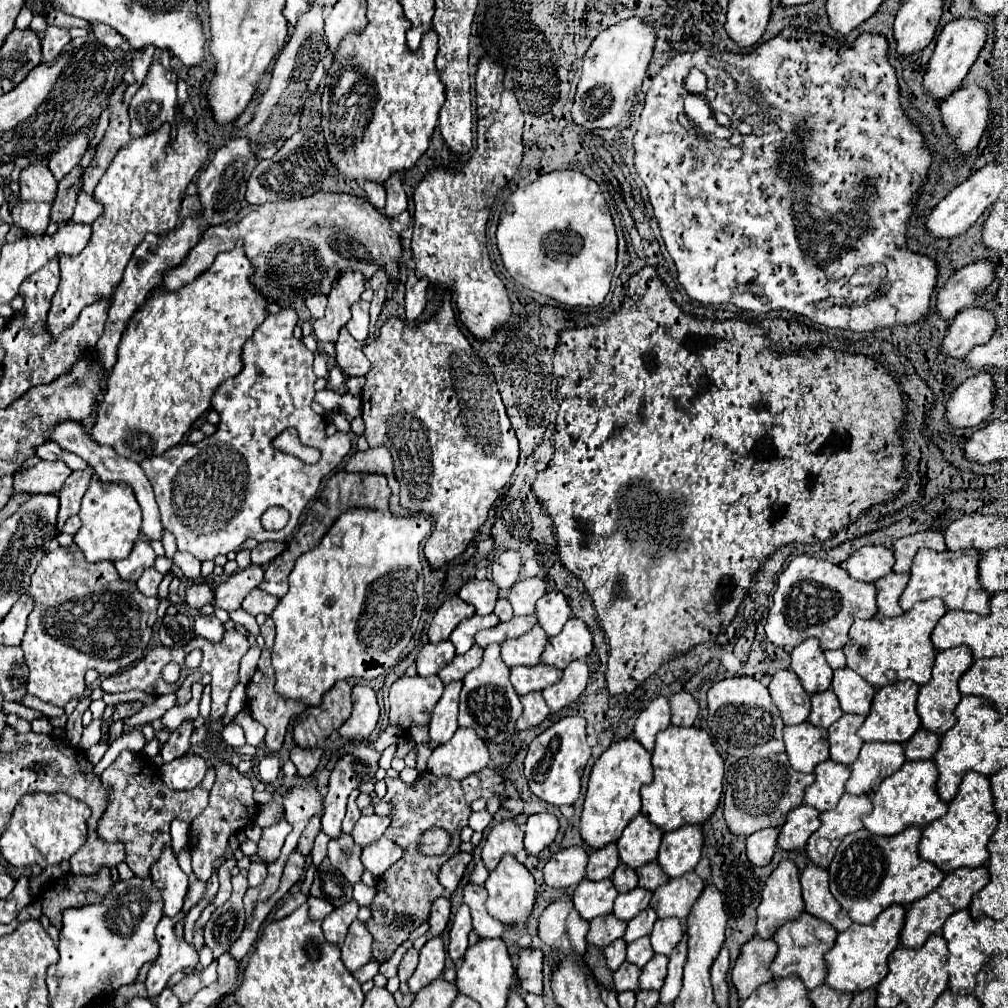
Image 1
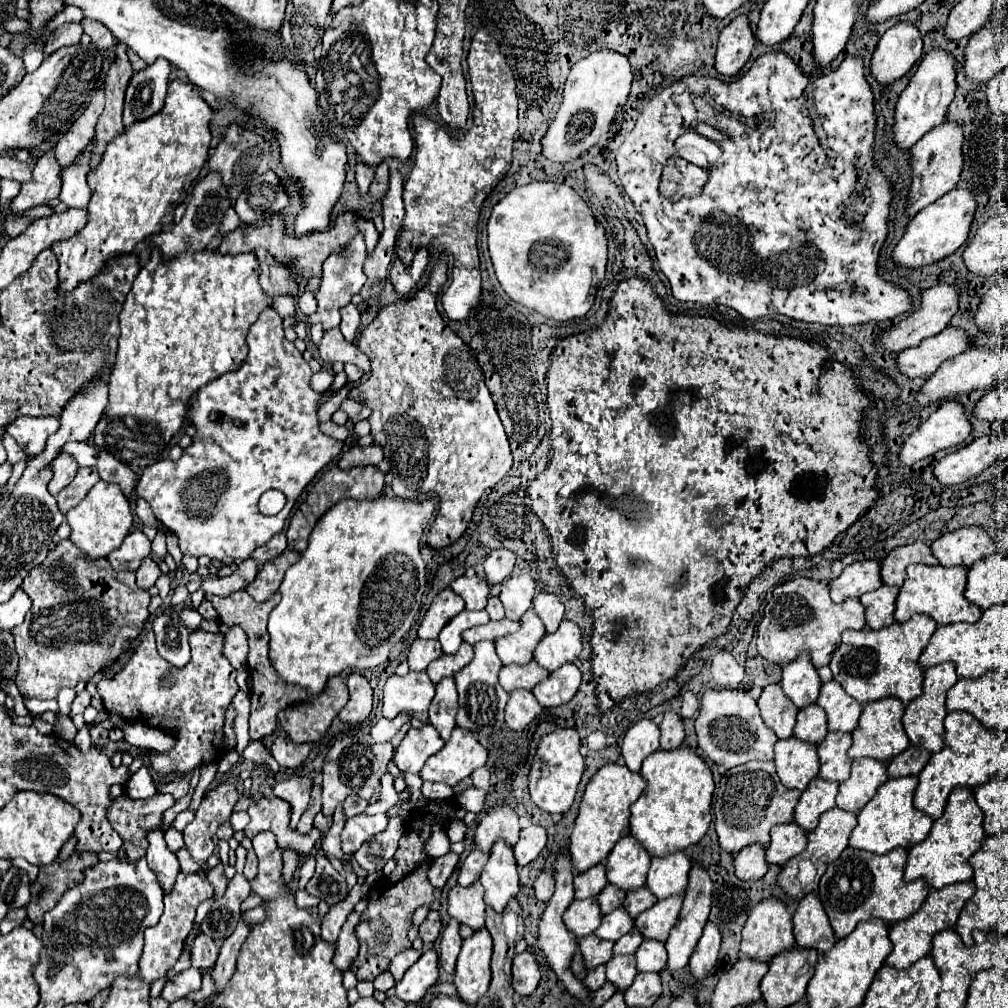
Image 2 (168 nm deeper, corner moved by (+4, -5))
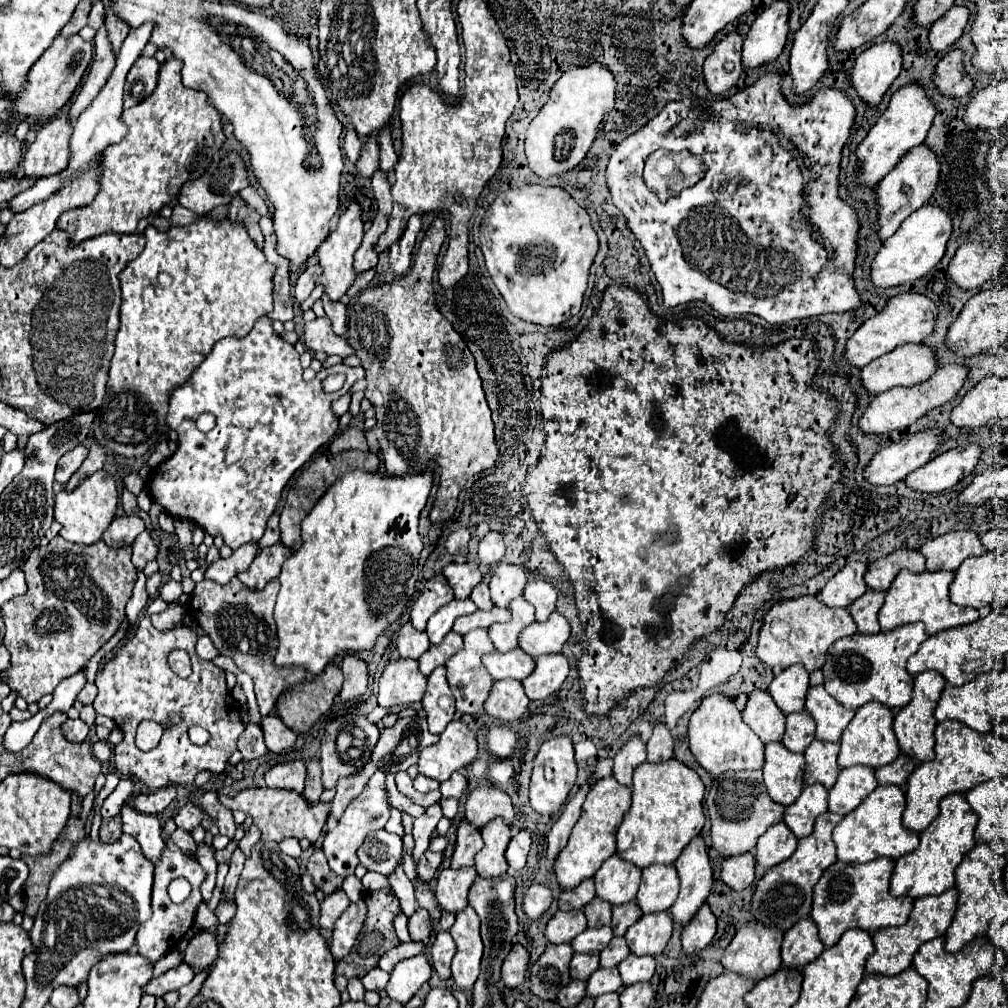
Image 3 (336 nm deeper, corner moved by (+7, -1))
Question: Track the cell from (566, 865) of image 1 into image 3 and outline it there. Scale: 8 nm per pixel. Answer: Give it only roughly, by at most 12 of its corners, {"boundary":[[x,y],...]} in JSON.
{"boundary":[[531,884],[523,896],[525,914],[535,920],[551,904],[545,884]]}

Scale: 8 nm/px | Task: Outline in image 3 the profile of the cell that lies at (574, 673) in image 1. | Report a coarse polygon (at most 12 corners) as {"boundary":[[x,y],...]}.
{"boundary":[[563,654],[539,656],[523,680],[531,700],[555,694],[569,676]]}

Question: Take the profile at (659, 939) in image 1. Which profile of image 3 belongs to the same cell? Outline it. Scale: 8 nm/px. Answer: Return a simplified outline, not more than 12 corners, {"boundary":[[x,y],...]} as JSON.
{"boundary":[[629,956],[619,964],[625,986],[651,980],[655,956]]}

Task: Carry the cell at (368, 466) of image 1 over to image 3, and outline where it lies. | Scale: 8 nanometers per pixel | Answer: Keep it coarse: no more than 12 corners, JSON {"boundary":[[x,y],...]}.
{"boundary":[[347,428],[329,444],[331,454],[365,450],[367,440],[359,428]]}

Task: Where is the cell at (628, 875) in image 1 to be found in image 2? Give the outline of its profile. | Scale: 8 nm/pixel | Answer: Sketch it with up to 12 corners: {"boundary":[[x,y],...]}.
{"boundary":[[612,886],[596,896],[600,914],[606,916],[624,902],[622,890]]}

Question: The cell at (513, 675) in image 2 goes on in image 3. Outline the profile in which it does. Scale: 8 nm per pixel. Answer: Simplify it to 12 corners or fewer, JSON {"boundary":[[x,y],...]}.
{"boundary":[[521,648],[483,658],[495,680],[525,680],[535,660]]}

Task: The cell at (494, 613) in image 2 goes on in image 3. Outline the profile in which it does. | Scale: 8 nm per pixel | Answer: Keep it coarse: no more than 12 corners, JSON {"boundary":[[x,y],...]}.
{"boundary":[[481,582],[471,600],[479,610],[491,610],[489,586]]}

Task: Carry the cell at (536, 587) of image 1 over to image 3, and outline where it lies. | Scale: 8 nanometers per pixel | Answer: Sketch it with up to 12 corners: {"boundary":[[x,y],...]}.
{"boundary":[[495,566],[489,590],[495,606],[523,594],[527,576],[521,566]]}

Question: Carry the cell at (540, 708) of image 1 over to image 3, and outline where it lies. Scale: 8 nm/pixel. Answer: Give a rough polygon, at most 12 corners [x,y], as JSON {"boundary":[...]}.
{"boundary":[[497,680],[485,712],[519,720],[529,698],[519,680]]}

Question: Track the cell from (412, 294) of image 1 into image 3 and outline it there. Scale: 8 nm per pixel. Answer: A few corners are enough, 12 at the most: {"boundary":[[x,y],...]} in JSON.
{"boundary":[[411,216],[401,240],[389,248],[395,276],[411,268],[421,218]]}

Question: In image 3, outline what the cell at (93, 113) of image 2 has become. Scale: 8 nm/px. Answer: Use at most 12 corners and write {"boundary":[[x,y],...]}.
{"boundary":[[103,26],[93,38],[89,74],[67,110],[71,122],[91,106],[115,66]]}

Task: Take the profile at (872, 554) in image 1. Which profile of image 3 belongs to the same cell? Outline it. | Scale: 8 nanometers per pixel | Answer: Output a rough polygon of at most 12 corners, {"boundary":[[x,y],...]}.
{"boundary":[[849,560],[819,592],[831,608],[847,608],[867,592],[867,564]]}

